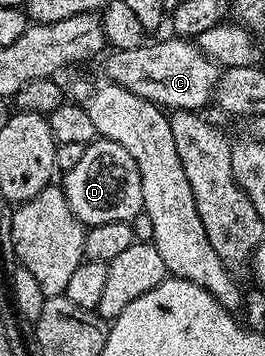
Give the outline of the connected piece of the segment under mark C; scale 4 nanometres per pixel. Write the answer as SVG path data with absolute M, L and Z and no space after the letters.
M170 38L144 42L133 50L115 50L107 60L106 79L125 86L129 94L158 104L163 110L193 112L203 110L212 103L215 86L219 82L220 65L214 64L199 48L198 43L187 38Z

